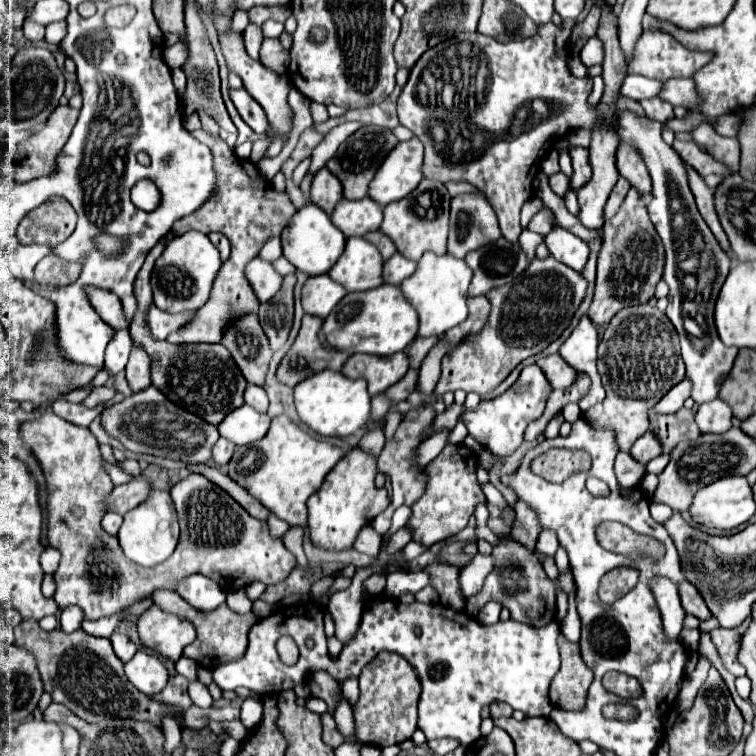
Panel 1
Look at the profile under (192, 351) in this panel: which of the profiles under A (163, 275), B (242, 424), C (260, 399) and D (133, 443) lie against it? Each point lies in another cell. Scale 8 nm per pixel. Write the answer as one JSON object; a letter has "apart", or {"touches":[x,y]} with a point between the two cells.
{"A":{"touches":[150,284]},"B":{"touches":[228,413]},"C":{"touches":[244,393]},"D":{"touches":[182,407]}}

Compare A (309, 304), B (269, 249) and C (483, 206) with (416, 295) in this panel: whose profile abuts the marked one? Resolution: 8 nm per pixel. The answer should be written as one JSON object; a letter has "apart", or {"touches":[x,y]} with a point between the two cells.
{"A":"apart","B":"apart","C":{"touches":[454,256]}}

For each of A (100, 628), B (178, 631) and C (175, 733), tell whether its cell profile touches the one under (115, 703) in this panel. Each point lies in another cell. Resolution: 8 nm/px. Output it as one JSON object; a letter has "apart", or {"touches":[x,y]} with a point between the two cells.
{"A":{"touches":[93,634]},"B":"apart","C":{"touches":[168,714]}}

